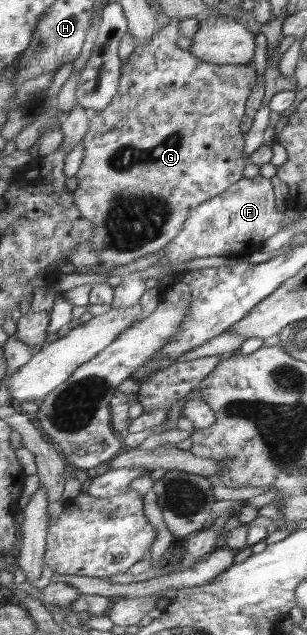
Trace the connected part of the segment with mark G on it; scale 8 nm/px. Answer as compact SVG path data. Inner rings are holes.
M170 18L168 25L160 29L151 42L134 48L128 62L123 65L119 93L108 108L91 113L90 128L83 138L85 157L76 176L77 189L73 193L75 194L75 203L81 213L90 219L95 226L95 233L90 242L98 254L98 265L103 266L106 270L109 270L111 266L130 264L151 253L160 254L161 250L180 234L184 223L191 217L193 210L196 210L203 202L226 192L230 186L235 185L241 178L245 177L243 172L249 161L242 157L246 142L240 126L242 126L242 116L246 114L246 100L252 94L252 88L256 84L256 70L246 65L220 66L210 62L202 62L191 50L182 50L174 43L182 36L180 28L177 27L181 20L182 18Z

